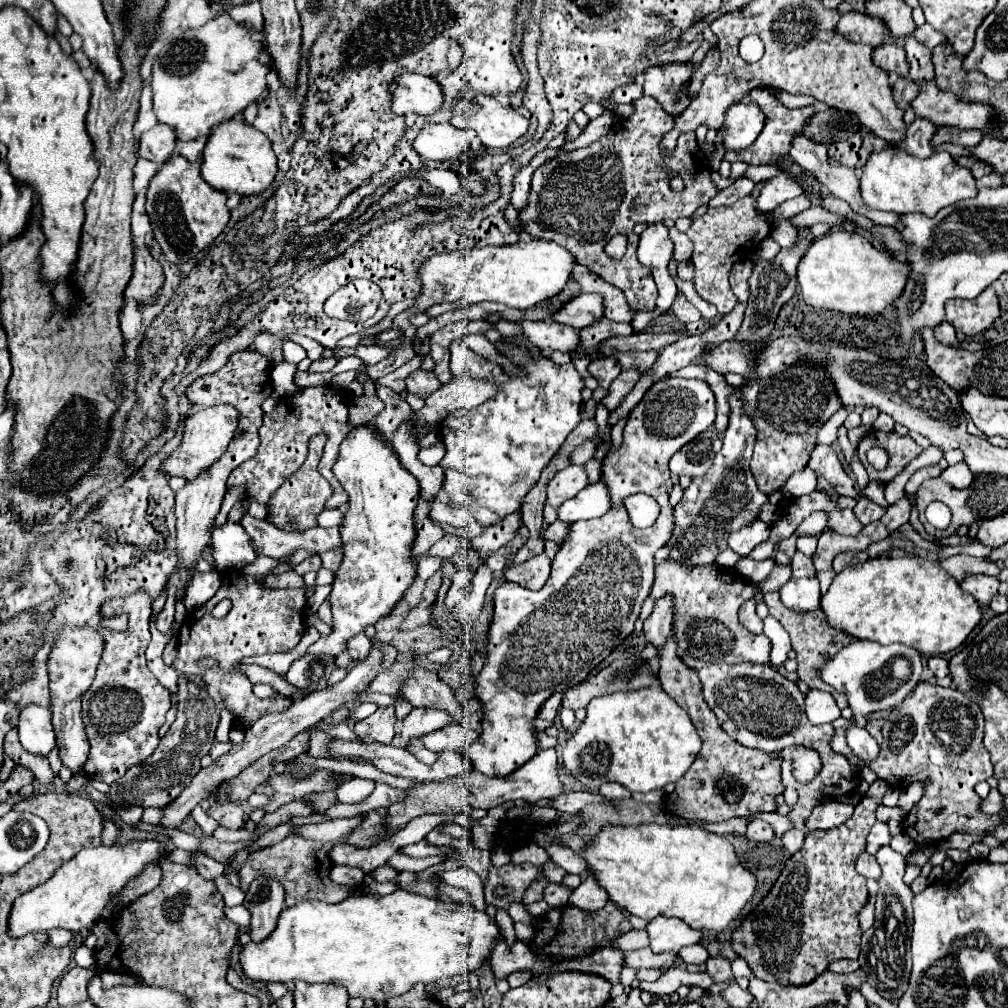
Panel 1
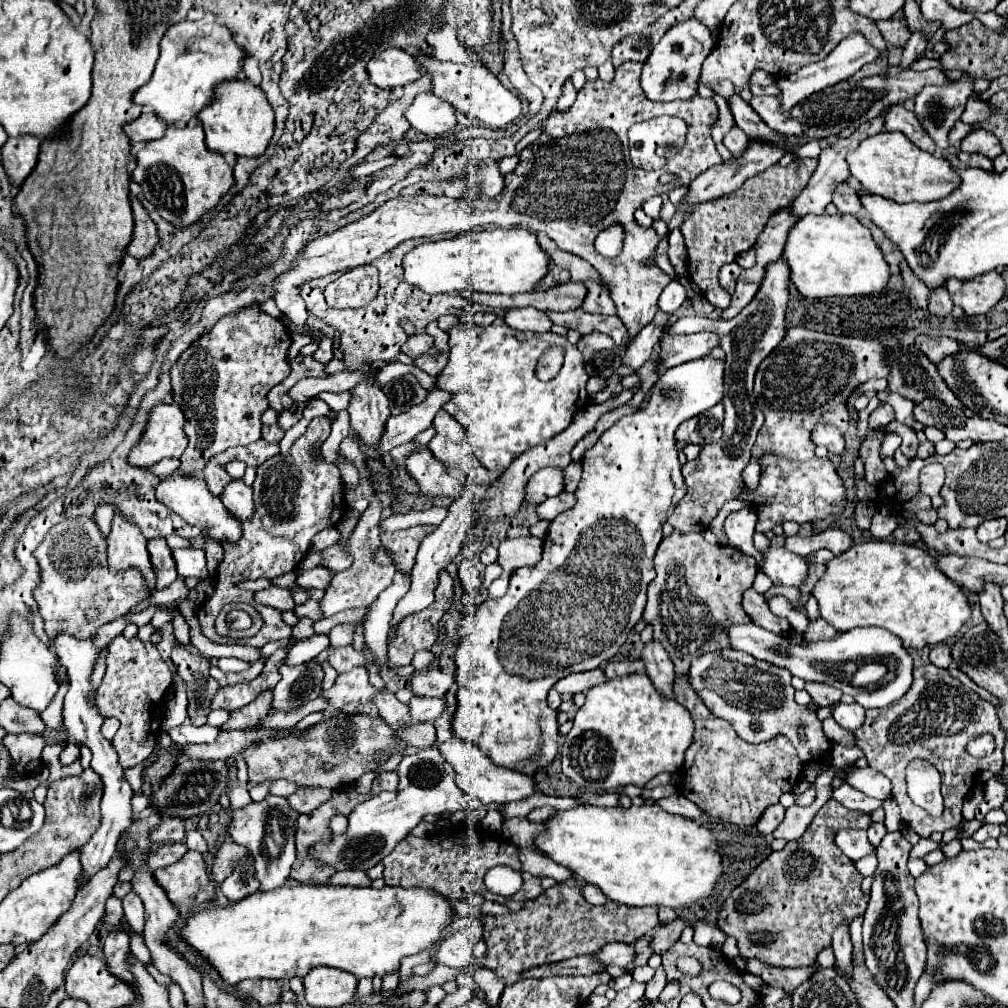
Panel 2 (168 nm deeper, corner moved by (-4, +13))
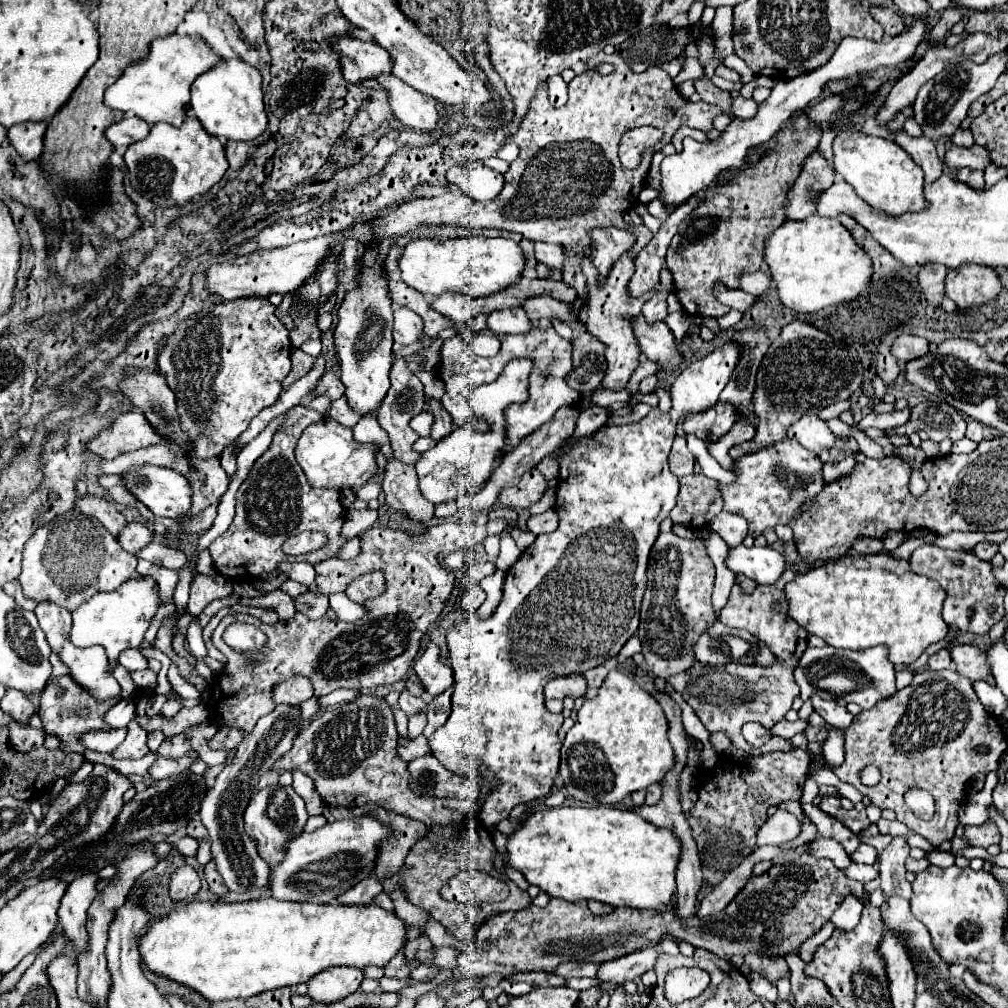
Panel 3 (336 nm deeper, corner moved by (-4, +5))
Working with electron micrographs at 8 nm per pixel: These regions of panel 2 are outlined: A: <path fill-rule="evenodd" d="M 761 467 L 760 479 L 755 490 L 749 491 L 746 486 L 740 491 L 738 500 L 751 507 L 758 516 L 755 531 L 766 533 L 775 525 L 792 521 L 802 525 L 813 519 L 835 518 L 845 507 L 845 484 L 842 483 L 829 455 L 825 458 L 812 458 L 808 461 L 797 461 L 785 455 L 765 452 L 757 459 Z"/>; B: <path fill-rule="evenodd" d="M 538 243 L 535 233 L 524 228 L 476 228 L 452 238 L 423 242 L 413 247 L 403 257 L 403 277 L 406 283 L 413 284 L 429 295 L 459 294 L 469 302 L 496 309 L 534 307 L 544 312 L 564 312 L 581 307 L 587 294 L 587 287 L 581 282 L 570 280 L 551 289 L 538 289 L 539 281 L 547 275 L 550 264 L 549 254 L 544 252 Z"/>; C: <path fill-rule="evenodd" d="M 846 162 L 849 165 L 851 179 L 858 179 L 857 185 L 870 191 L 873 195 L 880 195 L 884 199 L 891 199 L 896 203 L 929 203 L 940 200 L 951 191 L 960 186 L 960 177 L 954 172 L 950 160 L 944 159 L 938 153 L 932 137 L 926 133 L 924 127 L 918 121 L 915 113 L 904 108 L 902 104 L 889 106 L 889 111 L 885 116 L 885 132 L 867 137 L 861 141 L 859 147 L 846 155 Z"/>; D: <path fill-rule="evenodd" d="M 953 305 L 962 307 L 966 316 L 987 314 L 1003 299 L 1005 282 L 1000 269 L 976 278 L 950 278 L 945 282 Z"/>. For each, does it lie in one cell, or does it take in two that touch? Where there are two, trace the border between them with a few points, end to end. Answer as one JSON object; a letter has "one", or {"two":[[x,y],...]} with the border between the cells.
{"A":"one","B":{"two":[[537,289],[513,294],[470,291],[468,289],[458,293]]},"C":{"two":[[885,132],[901,132],[924,151],[937,153]]},"D":"one"}

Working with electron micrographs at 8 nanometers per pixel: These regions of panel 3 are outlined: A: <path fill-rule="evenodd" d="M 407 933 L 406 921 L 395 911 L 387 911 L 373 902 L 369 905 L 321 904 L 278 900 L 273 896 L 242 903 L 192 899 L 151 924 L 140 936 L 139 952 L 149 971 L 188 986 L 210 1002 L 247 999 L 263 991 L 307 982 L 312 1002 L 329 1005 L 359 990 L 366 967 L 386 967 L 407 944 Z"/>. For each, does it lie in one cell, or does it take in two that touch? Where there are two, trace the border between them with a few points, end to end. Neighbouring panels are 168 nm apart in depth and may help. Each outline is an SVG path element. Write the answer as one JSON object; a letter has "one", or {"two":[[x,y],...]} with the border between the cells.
{"A":{"two":[[362,970],[354,966],[331,966],[317,972],[307,982]]}}

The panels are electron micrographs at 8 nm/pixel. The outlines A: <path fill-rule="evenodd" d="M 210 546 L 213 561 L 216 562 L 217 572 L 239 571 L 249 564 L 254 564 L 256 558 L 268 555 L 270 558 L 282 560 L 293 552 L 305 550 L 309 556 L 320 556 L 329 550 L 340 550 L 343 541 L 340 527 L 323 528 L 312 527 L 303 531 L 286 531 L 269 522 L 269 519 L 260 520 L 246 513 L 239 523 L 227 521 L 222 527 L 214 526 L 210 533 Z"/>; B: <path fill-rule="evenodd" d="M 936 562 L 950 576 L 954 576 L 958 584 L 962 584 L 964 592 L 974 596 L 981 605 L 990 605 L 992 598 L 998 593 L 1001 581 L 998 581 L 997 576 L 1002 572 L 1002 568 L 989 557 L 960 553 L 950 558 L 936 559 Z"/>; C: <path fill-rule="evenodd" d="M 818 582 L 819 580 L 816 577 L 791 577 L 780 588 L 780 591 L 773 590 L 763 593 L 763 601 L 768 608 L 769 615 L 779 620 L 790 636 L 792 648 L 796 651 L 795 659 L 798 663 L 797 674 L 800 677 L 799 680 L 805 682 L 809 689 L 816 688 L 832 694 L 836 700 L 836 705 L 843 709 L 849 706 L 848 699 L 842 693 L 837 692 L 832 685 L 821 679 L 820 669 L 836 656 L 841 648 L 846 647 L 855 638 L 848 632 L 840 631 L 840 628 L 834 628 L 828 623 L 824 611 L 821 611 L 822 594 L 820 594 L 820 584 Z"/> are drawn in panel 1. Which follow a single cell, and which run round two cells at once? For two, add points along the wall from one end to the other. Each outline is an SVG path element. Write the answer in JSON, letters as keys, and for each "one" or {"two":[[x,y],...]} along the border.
{"A":{"two":[[240,523],[248,534],[253,547],[260,553]]},"B":{"two":[[996,577],[987,573],[968,573],[962,579],[962,583]]},"C":{"two":[[779,591],[781,600],[792,609],[797,611],[820,610]]}}

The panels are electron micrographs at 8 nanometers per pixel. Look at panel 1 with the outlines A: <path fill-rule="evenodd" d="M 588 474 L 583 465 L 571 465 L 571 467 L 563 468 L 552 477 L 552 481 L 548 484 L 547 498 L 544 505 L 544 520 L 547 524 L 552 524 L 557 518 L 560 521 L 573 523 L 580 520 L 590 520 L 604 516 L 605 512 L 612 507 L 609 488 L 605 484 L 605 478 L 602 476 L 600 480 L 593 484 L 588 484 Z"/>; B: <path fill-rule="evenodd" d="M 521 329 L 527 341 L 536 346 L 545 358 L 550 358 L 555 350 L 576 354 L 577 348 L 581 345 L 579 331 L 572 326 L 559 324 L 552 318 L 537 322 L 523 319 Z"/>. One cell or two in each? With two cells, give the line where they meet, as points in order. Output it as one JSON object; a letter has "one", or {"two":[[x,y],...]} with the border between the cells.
{"A":{"two":[[588,485],[576,495],[566,499],[559,506],[556,511],[557,517]]},"B":"one"}

